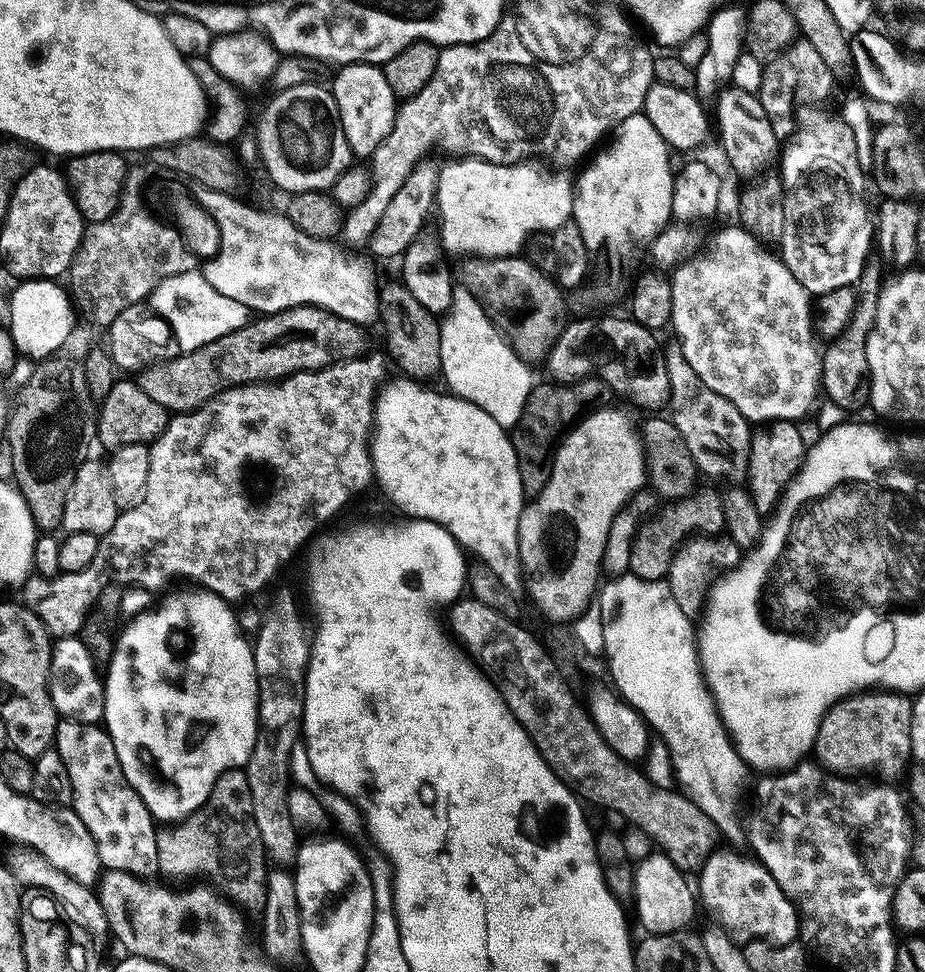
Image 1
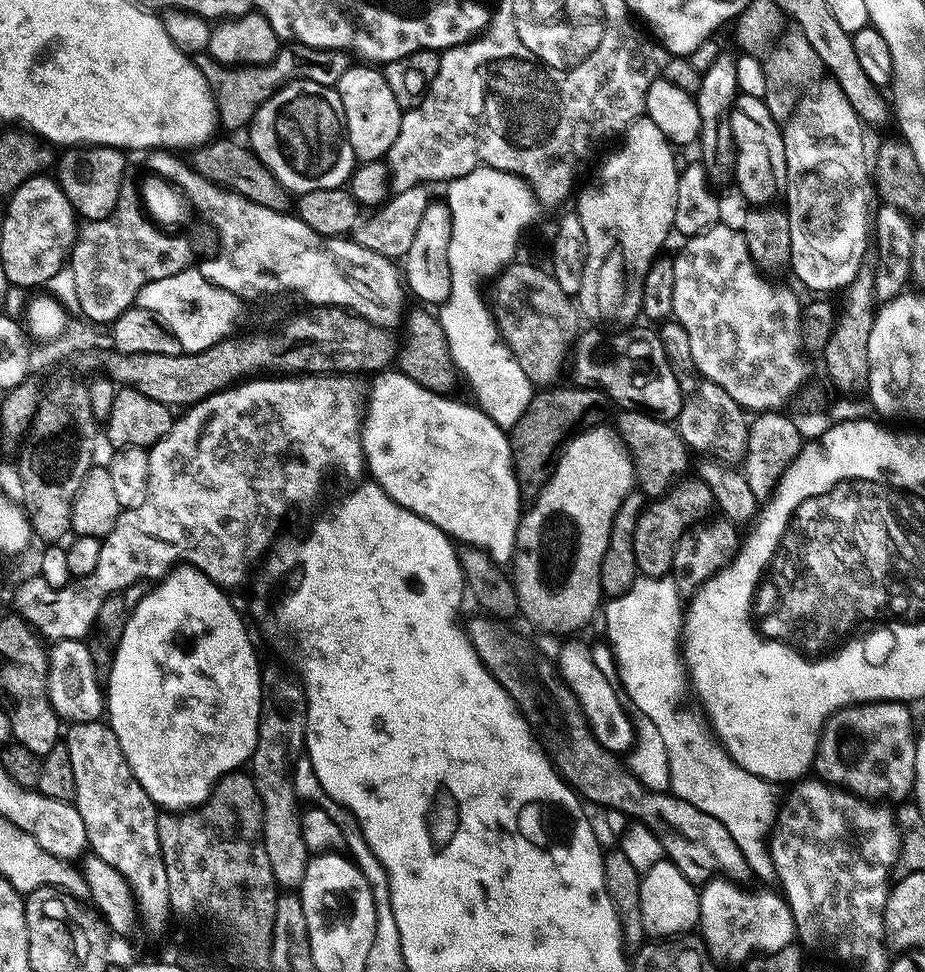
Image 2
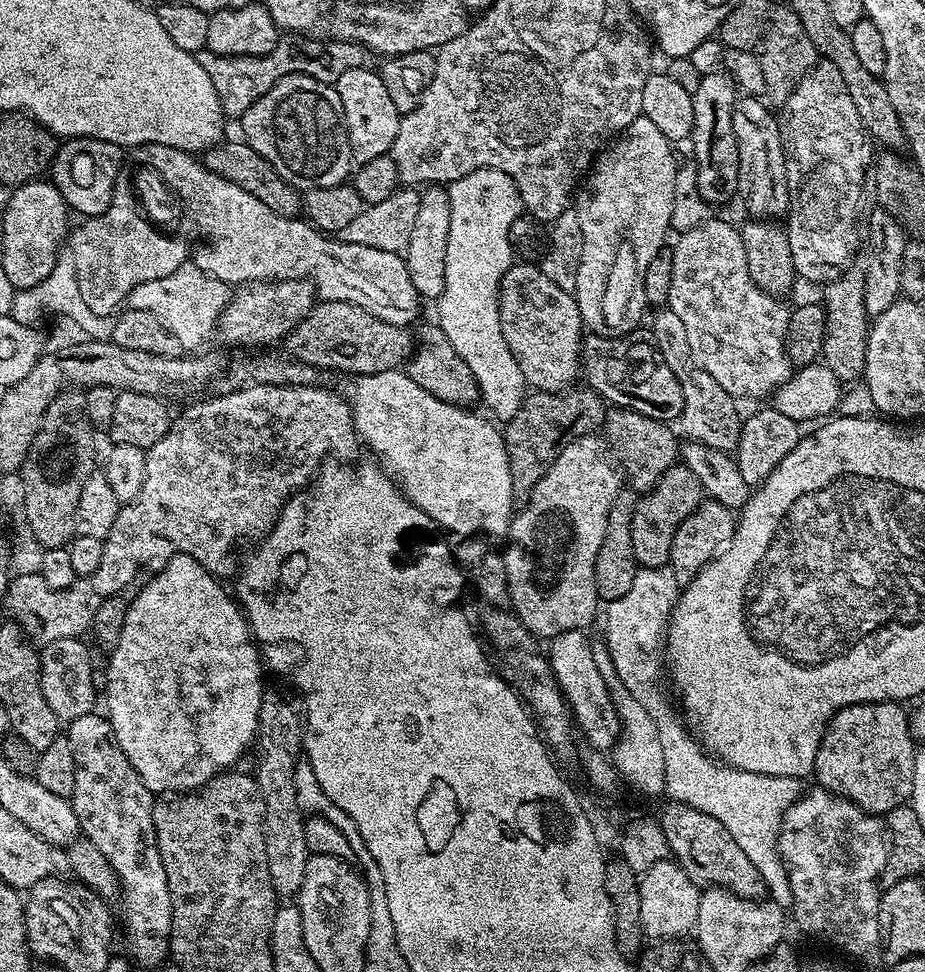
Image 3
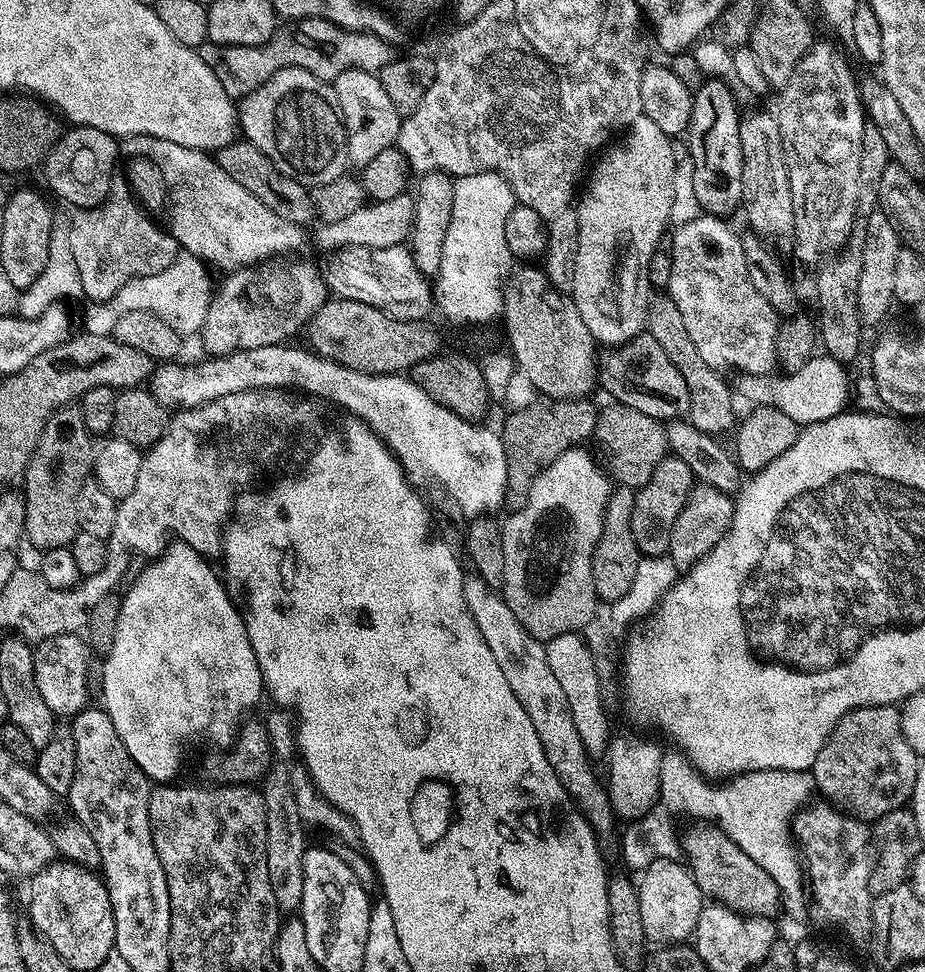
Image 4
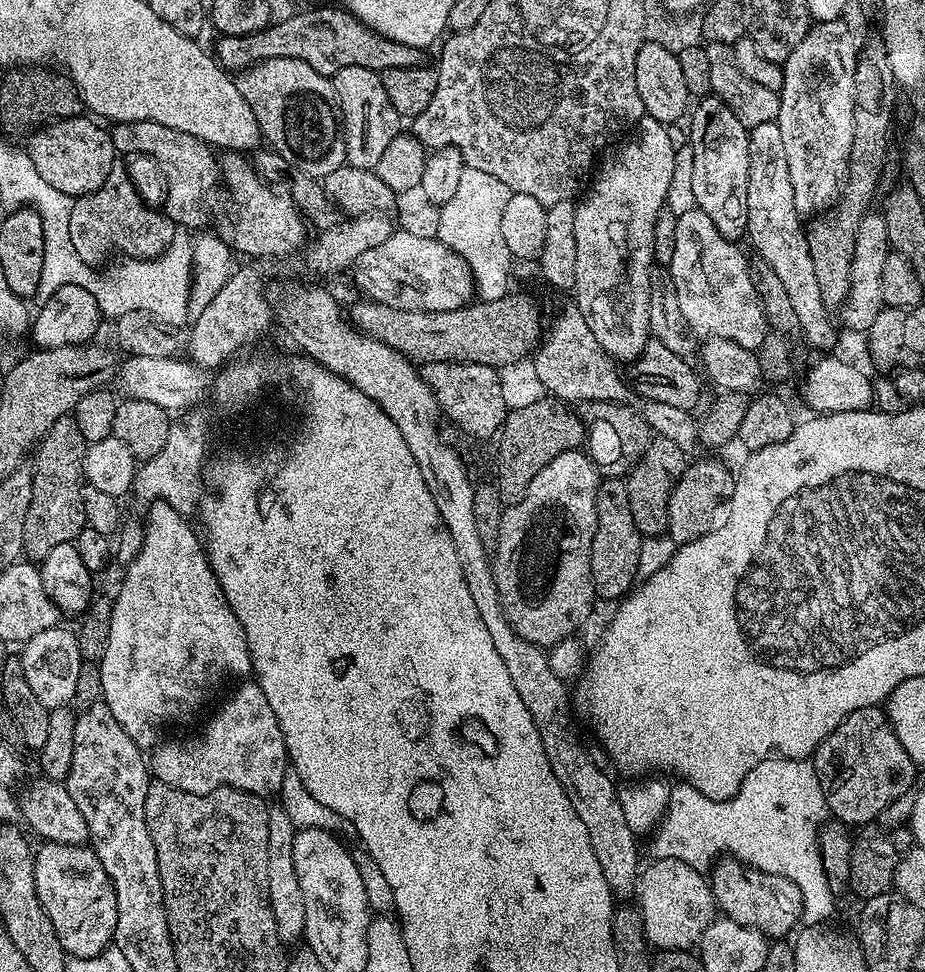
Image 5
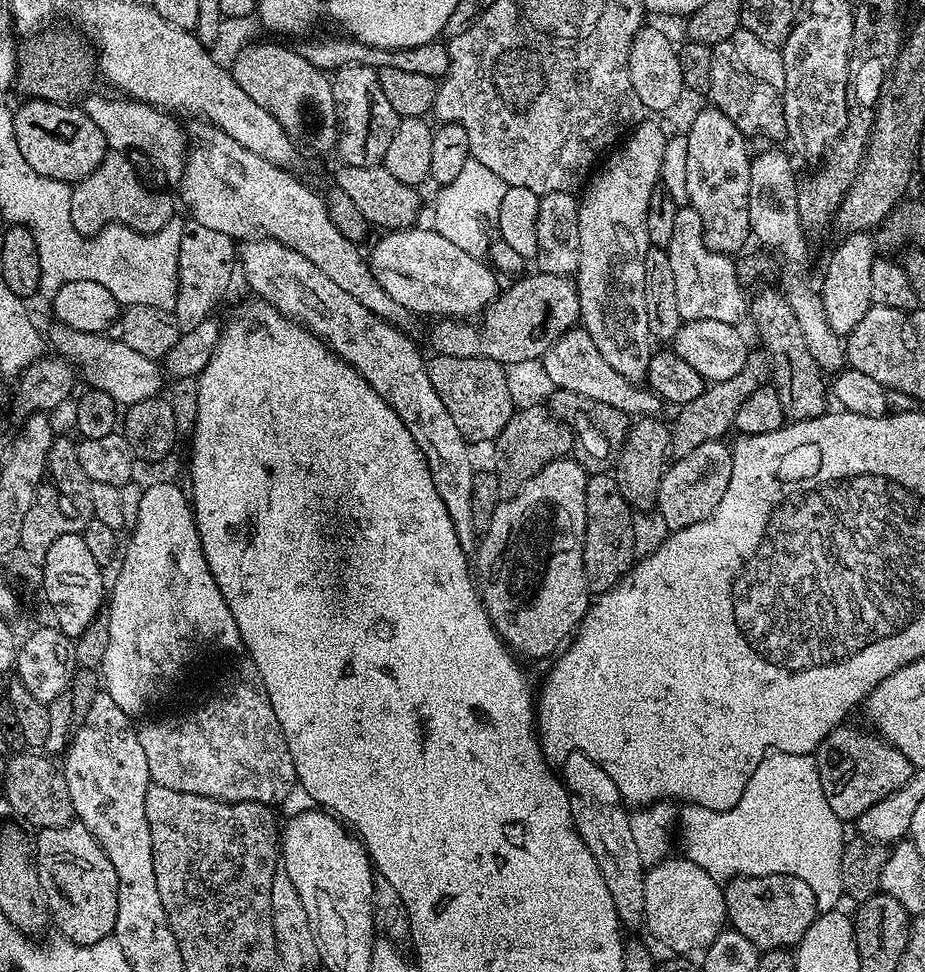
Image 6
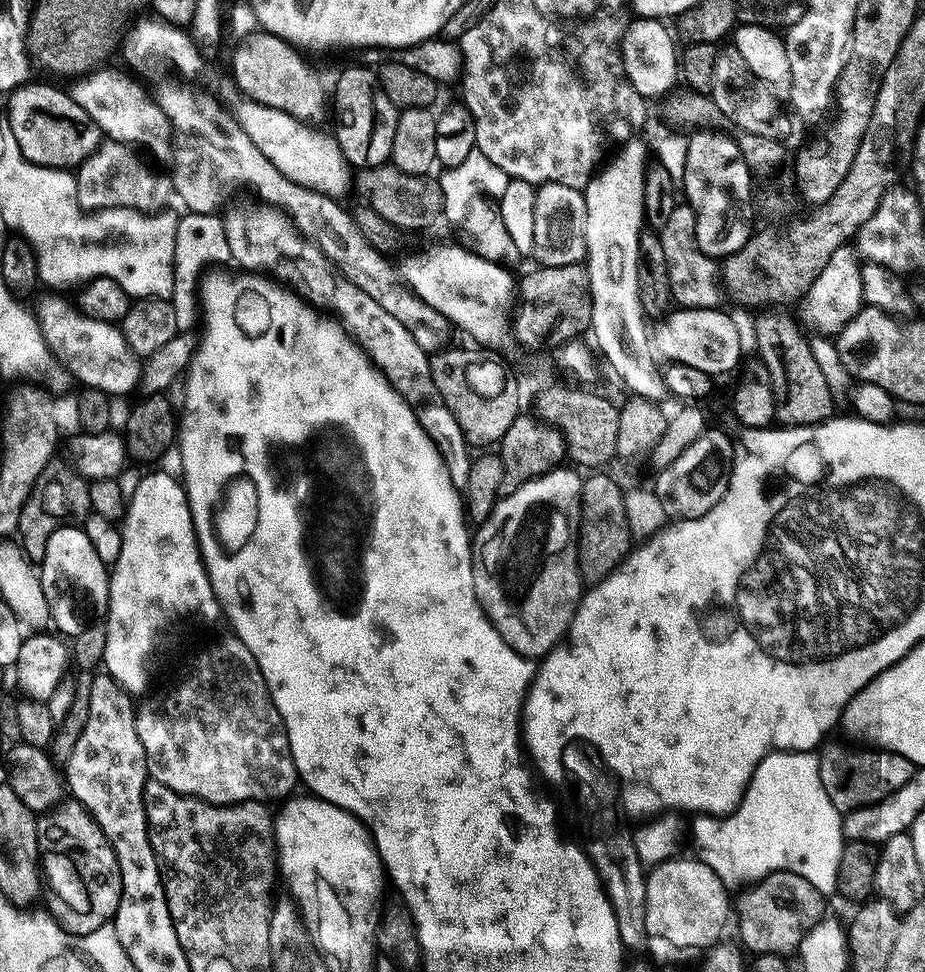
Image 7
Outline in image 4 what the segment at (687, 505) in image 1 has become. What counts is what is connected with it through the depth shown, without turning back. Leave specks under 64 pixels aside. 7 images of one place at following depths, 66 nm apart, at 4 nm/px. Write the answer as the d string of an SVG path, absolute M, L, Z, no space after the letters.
M669 454L658 462L647 482L635 489L632 529L634 542L640 547L643 555L660 556L667 553L674 522L678 522L678 514L682 514L682 506L688 501L688 495L693 487L694 477L690 466L682 458Z

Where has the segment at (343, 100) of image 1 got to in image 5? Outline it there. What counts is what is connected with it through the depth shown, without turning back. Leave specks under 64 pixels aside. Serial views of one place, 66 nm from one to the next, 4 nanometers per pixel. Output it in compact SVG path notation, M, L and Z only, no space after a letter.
M346 66L346 70L338 70L338 74L334 74L330 79L336 91L336 101L340 103L347 167L375 170L378 158L382 158L386 146L390 146L390 142L394 142L394 138L401 135L402 117L398 110L394 110L394 106L390 106L390 98L386 98L380 73L366 70L366 66Z

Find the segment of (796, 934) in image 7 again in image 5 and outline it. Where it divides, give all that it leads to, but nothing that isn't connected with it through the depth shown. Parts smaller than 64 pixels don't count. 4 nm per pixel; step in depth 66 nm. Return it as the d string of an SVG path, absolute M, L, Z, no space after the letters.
M721 857L711 869L710 883L717 907L727 919L739 925L757 927L771 939L787 937L789 930L803 917L802 894L794 882L785 876L751 868L736 857Z

